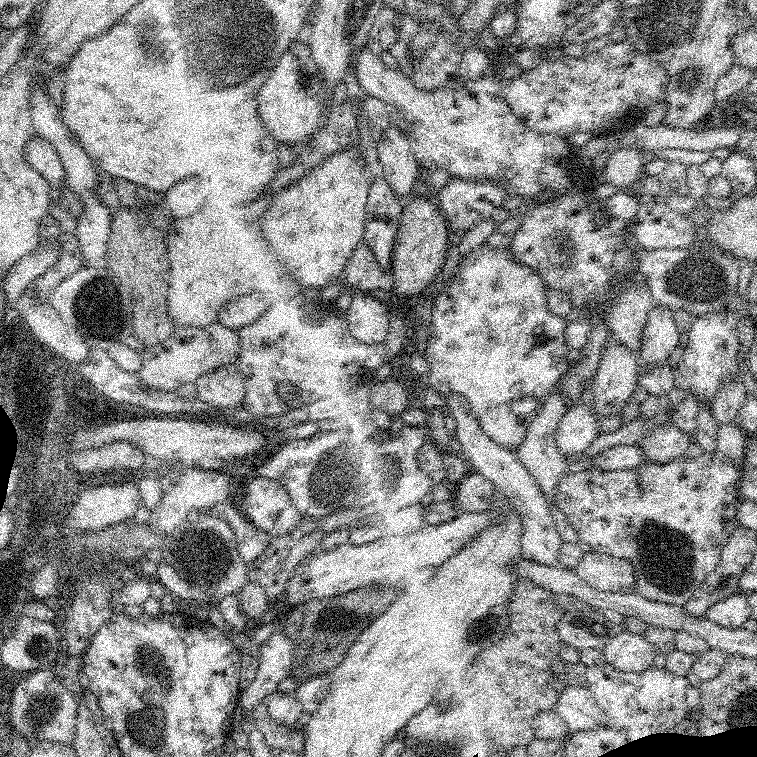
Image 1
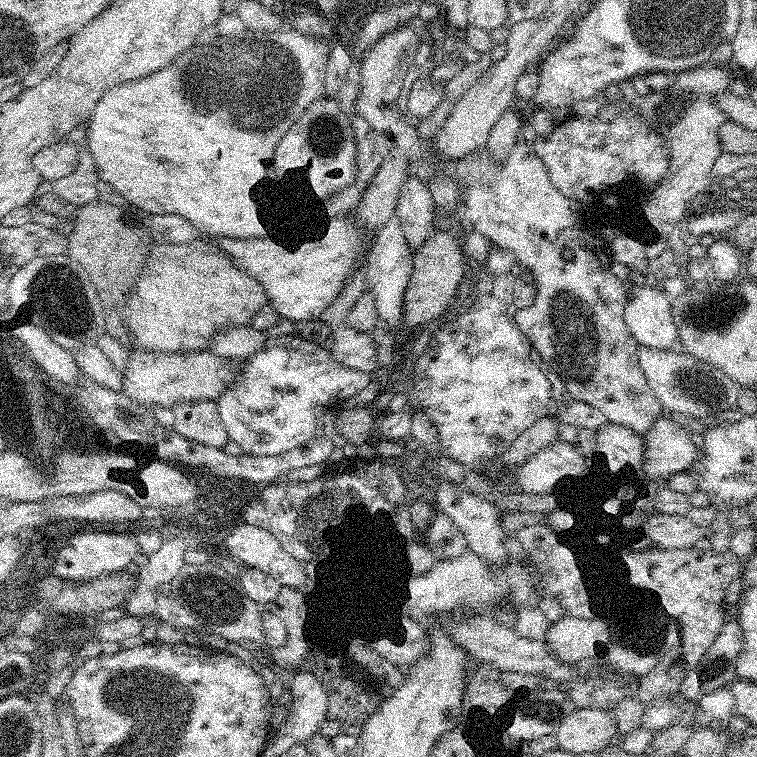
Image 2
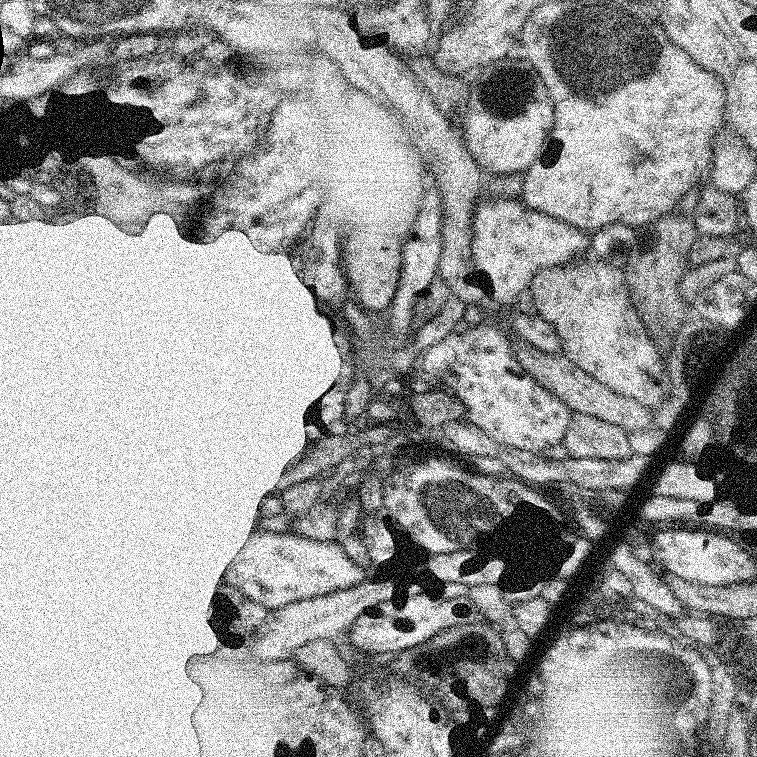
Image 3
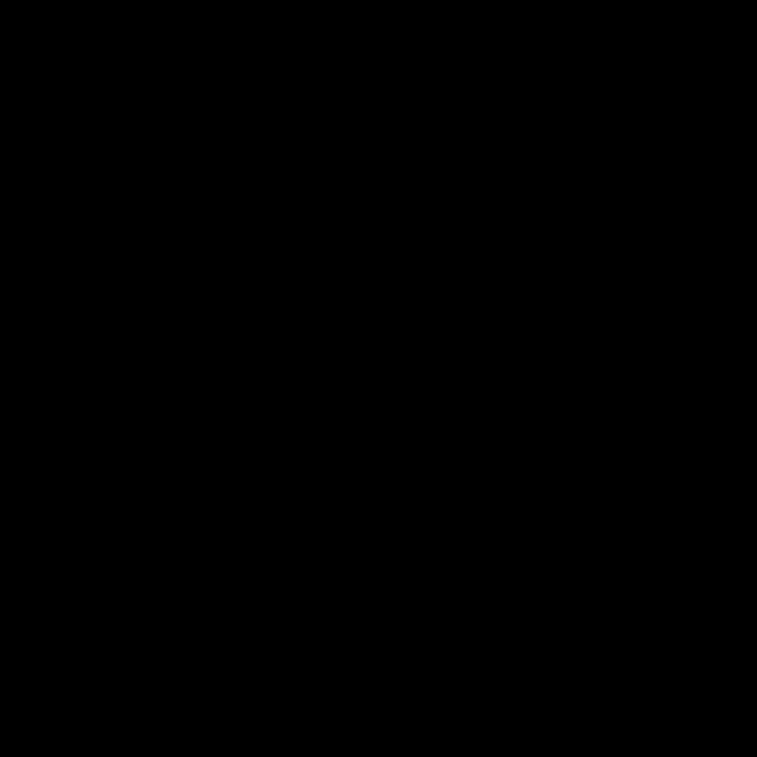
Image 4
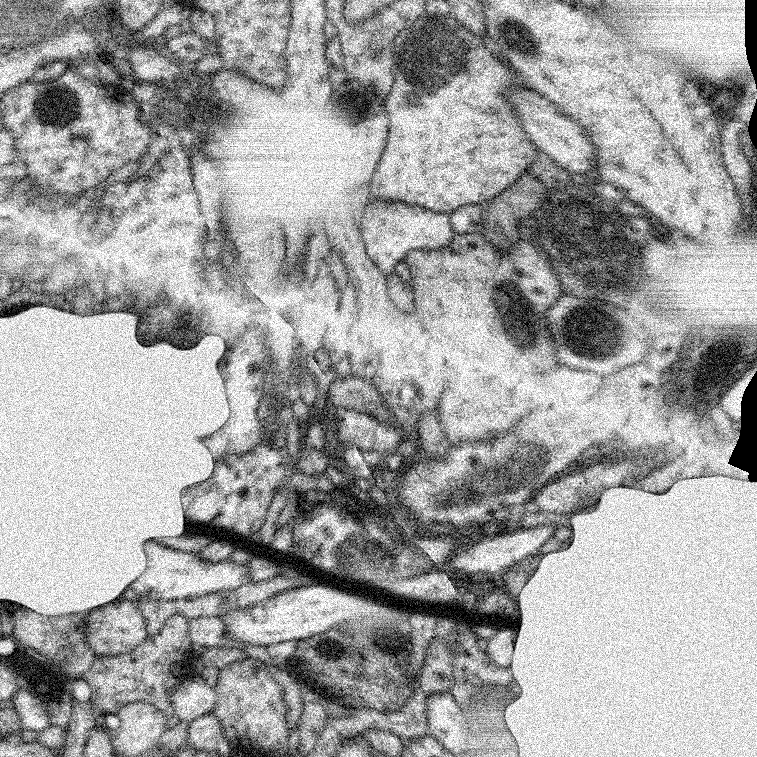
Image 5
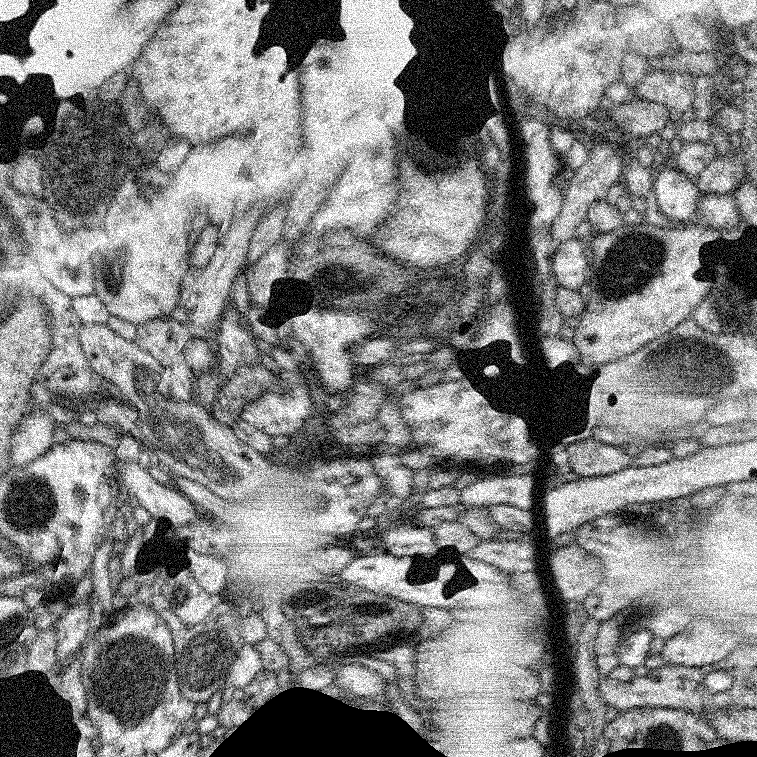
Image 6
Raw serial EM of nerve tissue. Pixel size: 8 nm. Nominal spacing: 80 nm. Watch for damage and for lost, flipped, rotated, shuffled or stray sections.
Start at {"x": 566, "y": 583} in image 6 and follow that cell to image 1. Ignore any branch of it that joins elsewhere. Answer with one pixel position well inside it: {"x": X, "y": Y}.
{"x": 604, "y": 573}

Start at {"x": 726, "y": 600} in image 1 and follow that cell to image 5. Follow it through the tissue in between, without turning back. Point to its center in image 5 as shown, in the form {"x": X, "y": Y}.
{"x": 34, "y": 715}

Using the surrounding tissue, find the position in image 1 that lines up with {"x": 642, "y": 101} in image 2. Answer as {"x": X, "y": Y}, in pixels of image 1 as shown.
{"x": 634, "y": 18}

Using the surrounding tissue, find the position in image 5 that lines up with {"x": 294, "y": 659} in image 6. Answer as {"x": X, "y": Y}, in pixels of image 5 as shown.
{"x": 393, "y": 716}

